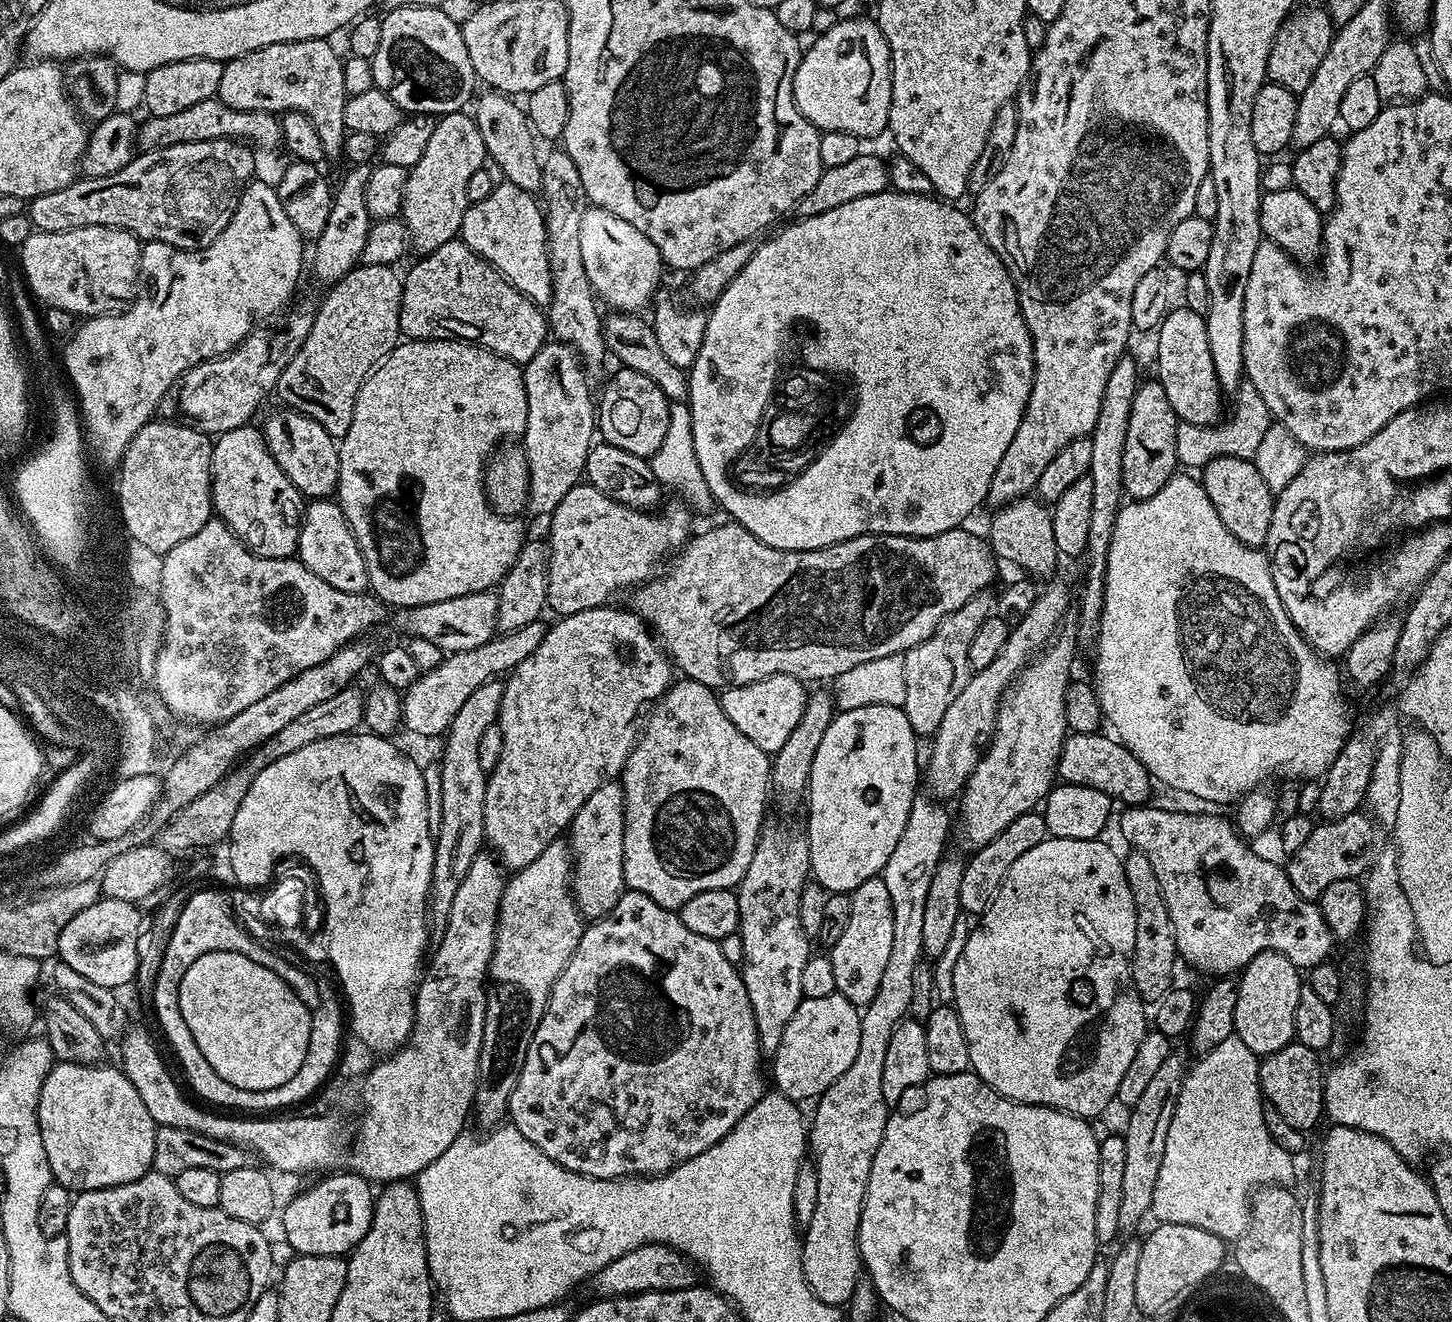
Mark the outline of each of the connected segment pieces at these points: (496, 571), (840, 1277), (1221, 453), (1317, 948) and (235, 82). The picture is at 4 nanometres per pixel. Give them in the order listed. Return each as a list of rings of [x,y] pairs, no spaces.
[[[408,340],[396,345],[396,349],[381,360],[372,375],[360,387],[360,393],[354,406],[354,418],[350,430],[339,441],[340,473],[336,483],[335,495],[340,508],[346,514],[346,522],[366,558],[368,586],[377,600],[385,605],[393,604],[396,610],[426,606],[430,602],[446,602],[446,598],[462,598],[462,594],[487,592],[495,589],[504,575],[514,566],[522,550],[526,533],[515,519],[497,516],[488,504],[484,493],[484,465],[488,457],[501,444],[513,438],[523,437],[526,430],[526,382],[524,369],[505,356],[494,354],[488,348],[462,340]]]
[[[917,795],[910,806],[906,830],[902,830],[902,838],[898,838],[898,846],[894,846],[894,854],[890,854],[890,862],[886,862],[882,878],[886,882],[886,890],[890,890],[890,902],[894,906],[894,946],[890,950],[886,970],[882,973],[878,994],[874,994],[872,1001],[860,1013],[858,1054],[850,1070],[846,1070],[846,1074],[842,1074],[842,1078],[838,1078],[838,1082],[834,1082],[834,1086],[826,1089],[815,1101],[816,1113],[810,1116],[810,1127],[806,1132],[806,1144],[818,1174],[818,1203],[814,1218],[810,1218],[802,1232],[802,1270],[810,1290],[814,1290],[818,1299],[827,1304],[840,1306],[848,1302],[856,1284],[862,1280],[858,1230],[866,1186],[870,1182],[870,1166],[874,1166],[874,1154],[878,1154],[878,1146],[882,1146],[882,1134],[886,1134],[890,1111],[886,1098],[882,1098],[882,1066],[890,1046],[890,1034],[894,1034],[896,1027],[911,1013],[908,1011],[916,996],[916,967],[924,956],[922,921],[926,919],[926,893],[930,891],[930,878],[934,878],[934,870],[938,862],[944,859],[944,847],[948,844],[948,812],[944,808],[947,807],[943,803],[933,802],[927,795]]]
[[[1248,379],[1241,380],[1233,393],[1234,412],[1230,422],[1219,425],[1198,426],[1197,423],[1179,421],[1175,430],[1175,454],[1177,463],[1190,467],[1190,470],[1203,469],[1210,461],[1218,457],[1238,457],[1243,460],[1253,459],[1264,439],[1268,428],[1274,423],[1272,412],[1266,406],[1258,388]]]
[[[1128,806],[1123,809],[1120,816],[1120,832],[1132,843],[1131,847],[1137,852],[1146,854],[1150,858],[1150,866],[1154,866],[1154,874],[1158,877],[1158,886],[1162,886],[1162,898],[1166,902],[1166,910],[1170,914],[1170,922],[1174,926],[1174,942],[1176,943],[1176,955],[1181,961],[1184,960],[1192,968],[1197,968],[1200,972],[1205,972],[1211,978],[1228,978],[1239,973],[1258,954],[1263,952],[1281,952],[1294,966],[1301,970],[1307,970],[1325,963],[1334,947],[1332,931],[1326,926],[1326,922],[1320,913],[1319,903],[1302,898],[1298,890],[1290,882],[1287,871],[1280,868],[1272,860],[1267,860],[1264,856],[1259,856],[1251,848],[1249,841],[1241,836],[1236,830],[1235,823],[1224,816],[1215,816],[1212,812],[1171,812],[1168,808],[1152,808],[1153,806]]]
[[[327,39],[322,40],[295,40],[285,44],[275,44],[247,52],[227,61],[222,70],[222,82],[218,82],[216,96],[234,110],[265,111],[264,100],[272,100],[271,111],[276,114],[286,112],[301,112],[314,122],[314,130],[318,130],[318,138],[322,138],[325,157],[339,157],[341,155],[346,129],[344,126],[344,101],[346,93],[343,86],[344,60],[328,45]]]

